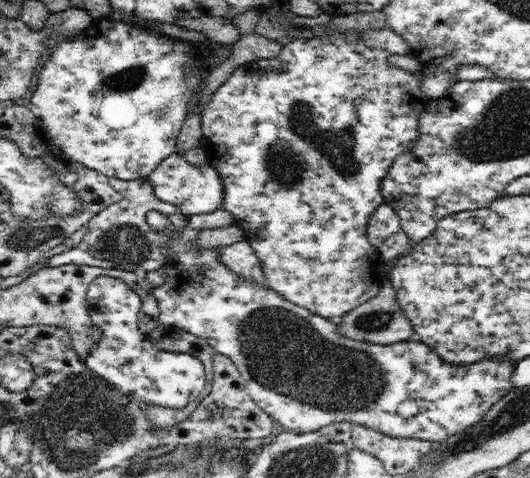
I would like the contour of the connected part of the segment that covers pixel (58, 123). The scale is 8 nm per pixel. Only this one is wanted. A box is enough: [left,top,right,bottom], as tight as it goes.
[28,16,203,180]

